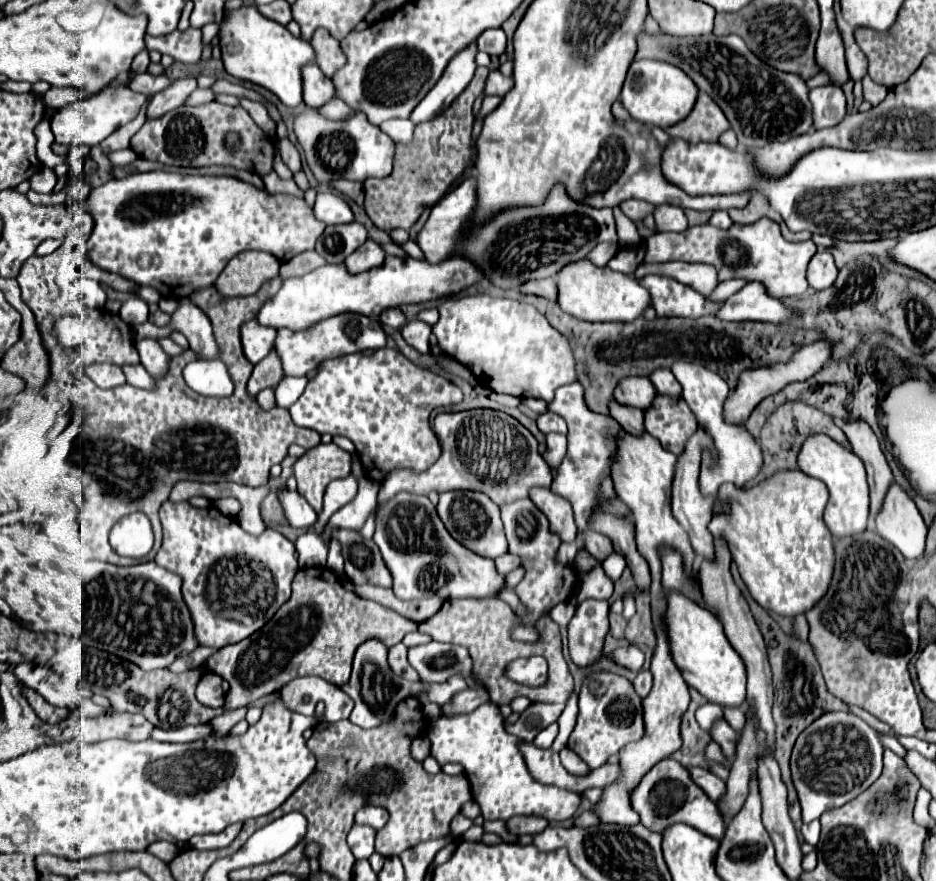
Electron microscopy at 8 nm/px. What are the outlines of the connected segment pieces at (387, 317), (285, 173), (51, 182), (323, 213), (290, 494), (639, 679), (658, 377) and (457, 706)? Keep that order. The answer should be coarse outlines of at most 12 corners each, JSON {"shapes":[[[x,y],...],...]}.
{"shapes":[[[398,307],[386,309],[380,323],[400,329],[406,323],[404,313]],[[274,141],[274,171],[280,179],[290,179],[292,171],[282,163]],[[44,167],[30,179],[34,191],[50,193],[58,181],[52,169]],[[318,191],[314,213],[326,225],[352,223],[348,203]],[[280,487],[284,515],[292,527],[312,527],[316,511],[298,491]],[[640,671],[632,681],[634,691],[644,699],[652,689],[650,671]],[[654,369],[648,379],[658,393],[680,395],[680,383],[670,369]],[[468,687],[440,707],[444,717],[488,703],[484,687]]]}

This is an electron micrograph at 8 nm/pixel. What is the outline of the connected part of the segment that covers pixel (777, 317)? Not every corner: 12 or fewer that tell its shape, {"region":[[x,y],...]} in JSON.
{"region":[[746,283],[716,317],[722,321],[782,323],[798,311]]}

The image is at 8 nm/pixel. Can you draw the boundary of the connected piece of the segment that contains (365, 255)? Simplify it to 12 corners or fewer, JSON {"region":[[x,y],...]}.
{"region":[[368,239],[344,265],[350,273],[384,263],[382,247]]}

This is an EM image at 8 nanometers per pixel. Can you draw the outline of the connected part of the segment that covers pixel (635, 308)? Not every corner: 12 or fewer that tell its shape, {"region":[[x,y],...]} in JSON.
{"region":[[582,259],[558,305],[584,321],[632,321],[650,295],[632,275]]}

